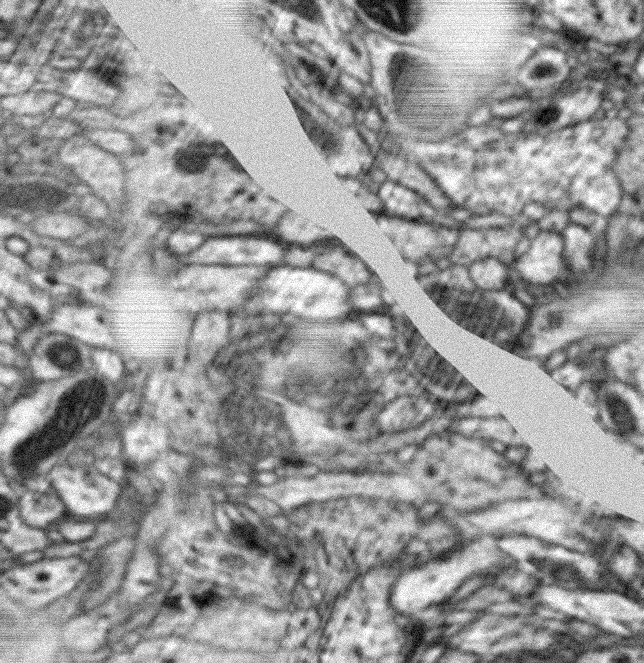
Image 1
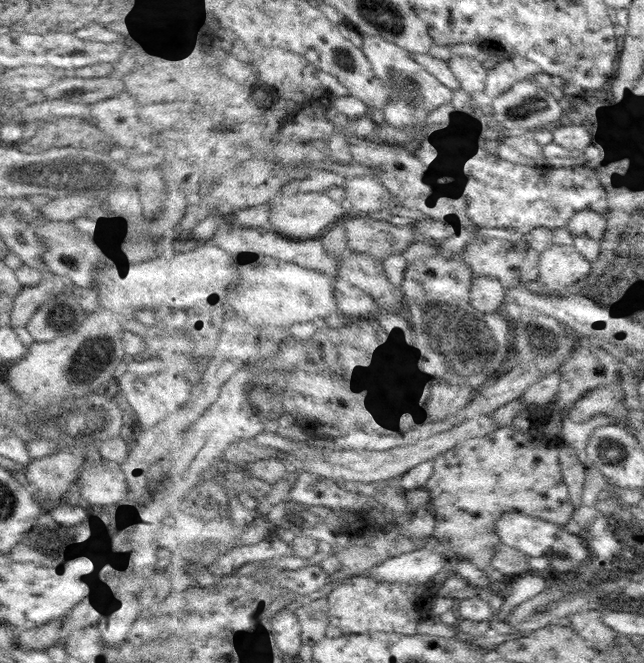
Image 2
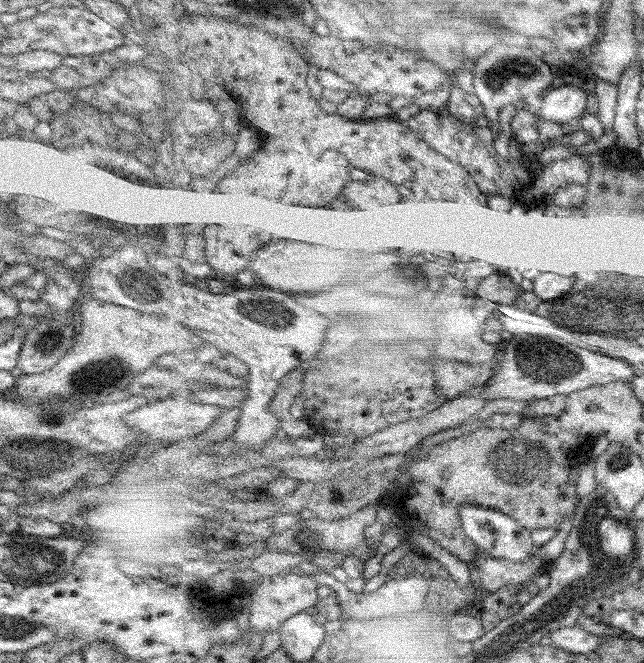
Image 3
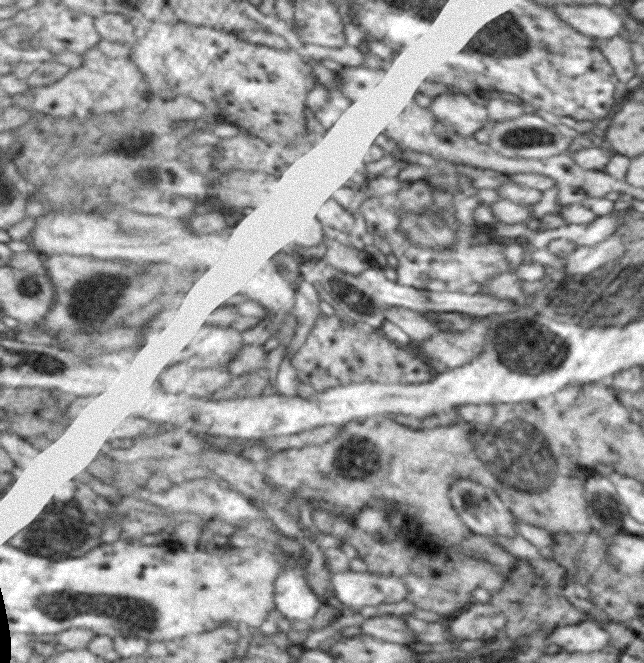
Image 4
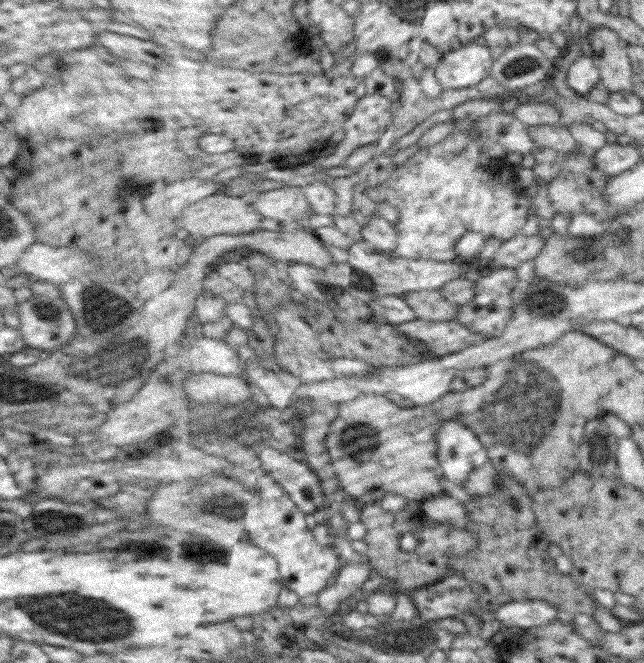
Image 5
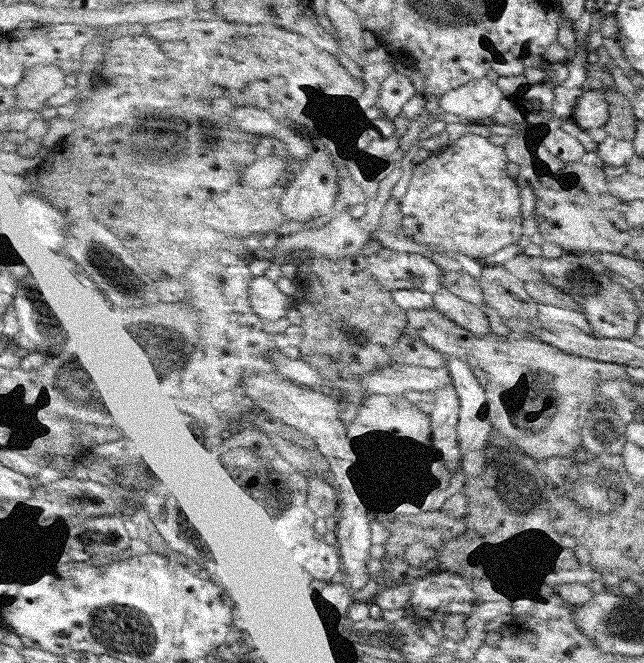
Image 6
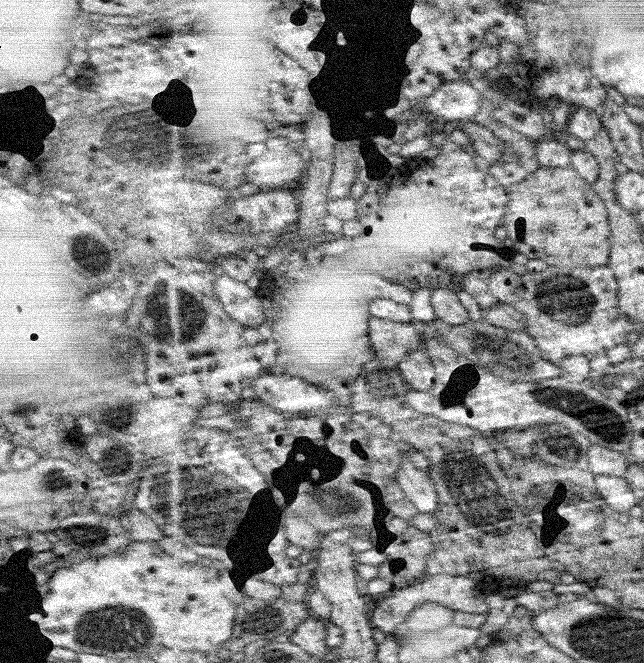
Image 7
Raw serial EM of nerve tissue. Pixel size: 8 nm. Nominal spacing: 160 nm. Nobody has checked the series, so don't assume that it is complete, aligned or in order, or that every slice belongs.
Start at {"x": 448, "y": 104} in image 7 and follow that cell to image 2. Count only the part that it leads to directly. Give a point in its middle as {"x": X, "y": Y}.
{"x": 472, "y": 74}

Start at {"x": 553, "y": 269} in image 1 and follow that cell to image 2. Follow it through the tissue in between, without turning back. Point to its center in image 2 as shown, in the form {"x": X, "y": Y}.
{"x": 562, "y": 266}

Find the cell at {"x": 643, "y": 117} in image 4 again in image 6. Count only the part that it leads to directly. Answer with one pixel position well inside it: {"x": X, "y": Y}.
{"x": 622, "y": 124}

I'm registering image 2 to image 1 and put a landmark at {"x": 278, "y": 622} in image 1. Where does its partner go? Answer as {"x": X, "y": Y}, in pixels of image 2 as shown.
{"x": 273, "y": 588}

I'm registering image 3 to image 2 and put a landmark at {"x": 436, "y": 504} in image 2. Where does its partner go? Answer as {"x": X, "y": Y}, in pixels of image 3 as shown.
{"x": 437, "y": 511}

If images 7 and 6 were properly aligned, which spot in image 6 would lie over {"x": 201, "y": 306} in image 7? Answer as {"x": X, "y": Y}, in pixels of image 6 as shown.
{"x": 231, "y": 307}

